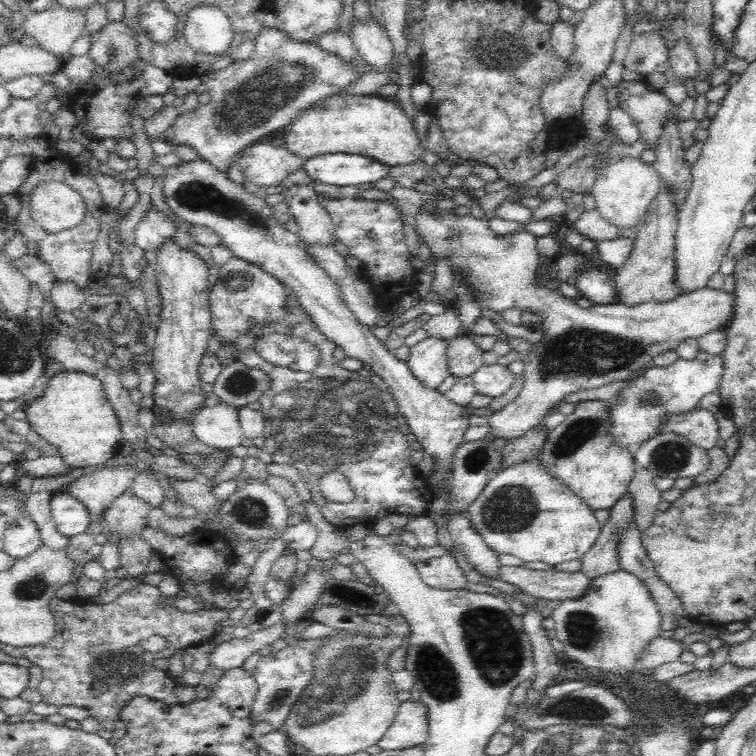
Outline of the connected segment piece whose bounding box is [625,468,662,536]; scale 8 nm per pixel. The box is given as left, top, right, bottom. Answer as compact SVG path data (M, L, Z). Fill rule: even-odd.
M638 468L625 495L629 496L633 502L633 524L636 524L636 527L640 529L641 536L644 536L659 512L656 506L658 506L661 501L660 496L662 496L662 492L654 485L653 473Z

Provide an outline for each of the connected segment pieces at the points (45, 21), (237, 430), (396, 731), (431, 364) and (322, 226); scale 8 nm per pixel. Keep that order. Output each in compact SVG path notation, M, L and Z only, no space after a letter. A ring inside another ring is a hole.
M53 5L44 12L36 12L29 14L24 19L24 34L31 36L36 40L36 44L46 50L48 53L59 59L68 56L74 41L85 32L85 14L79 10L67 10L61 6Z
M228 404L203 407L194 415L194 435L208 447L230 450L245 440L239 424L238 409Z
M403 701L390 728L377 742L382 750L400 750L422 745L428 740L427 708L422 701Z
M427 336L411 348L408 367L430 389L438 388L451 375L447 365L448 343L448 340Z
M299 184L288 187L284 202L298 225L299 237L306 244L330 244L337 240L336 227L326 210L321 206L318 193L312 186Z

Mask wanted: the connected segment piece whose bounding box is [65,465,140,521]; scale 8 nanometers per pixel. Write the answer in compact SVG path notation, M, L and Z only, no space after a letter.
M130 465L102 466L72 482L65 491L84 504L90 520L101 520L104 510L130 489L139 474Z

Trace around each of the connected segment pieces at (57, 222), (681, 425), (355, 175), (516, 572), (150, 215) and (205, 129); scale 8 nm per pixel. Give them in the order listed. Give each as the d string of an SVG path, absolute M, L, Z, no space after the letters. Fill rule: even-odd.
M51 180L36 184L28 192L29 211L46 233L68 231L85 216L85 203L76 189Z
M701 407L688 414L672 416L667 423L672 433L684 436L692 446L703 449L705 452L716 447L720 439L714 414Z
M324 153L305 159L304 172L314 181L332 186L357 186L387 177L390 166L367 156Z
M501 565L500 570L496 572L496 578L504 582L510 582L516 585L522 593L530 595L534 598L544 600L576 600L584 595L586 590L590 588L590 581L582 571L578 572L558 572L554 569L549 570L533 570L524 565L521 566L505 566Z
M150 204L149 212L135 226L135 245L145 252L156 252L175 234L175 224Z
M262 26L255 38L252 56L248 60L239 61L218 72L212 71L199 76L203 82L202 89L210 94L210 101L176 117L172 126L163 134L163 140L174 147L191 146L198 153L198 158L226 173L245 148L269 139L268 136L272 134L280 134L300 116L301 110L306 110L316 103L321 104L322 100L332 95L340 94L346 86L366 74L366 71L358 71L356 67L321 49L316 42L296 42L276 28Z

